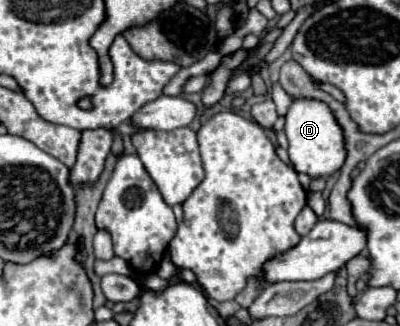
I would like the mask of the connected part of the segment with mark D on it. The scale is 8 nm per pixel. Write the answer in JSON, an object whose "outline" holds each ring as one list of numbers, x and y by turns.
{"outline":[[294,99,286,113,286,127,284,133,288,137,288,155,294,163,296,171,308,173,310,177,328,177,346,161,346,147,344,147,344,133,338,125,332,109,318,99]]}

